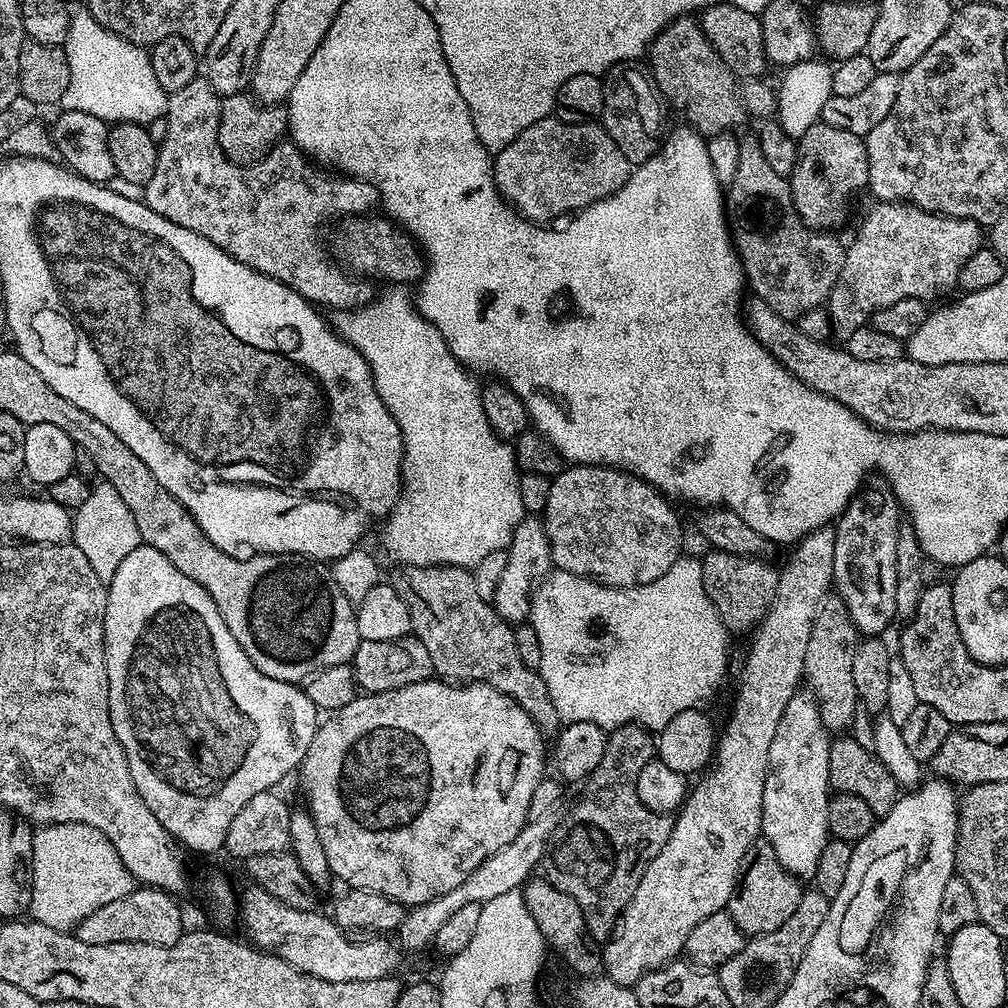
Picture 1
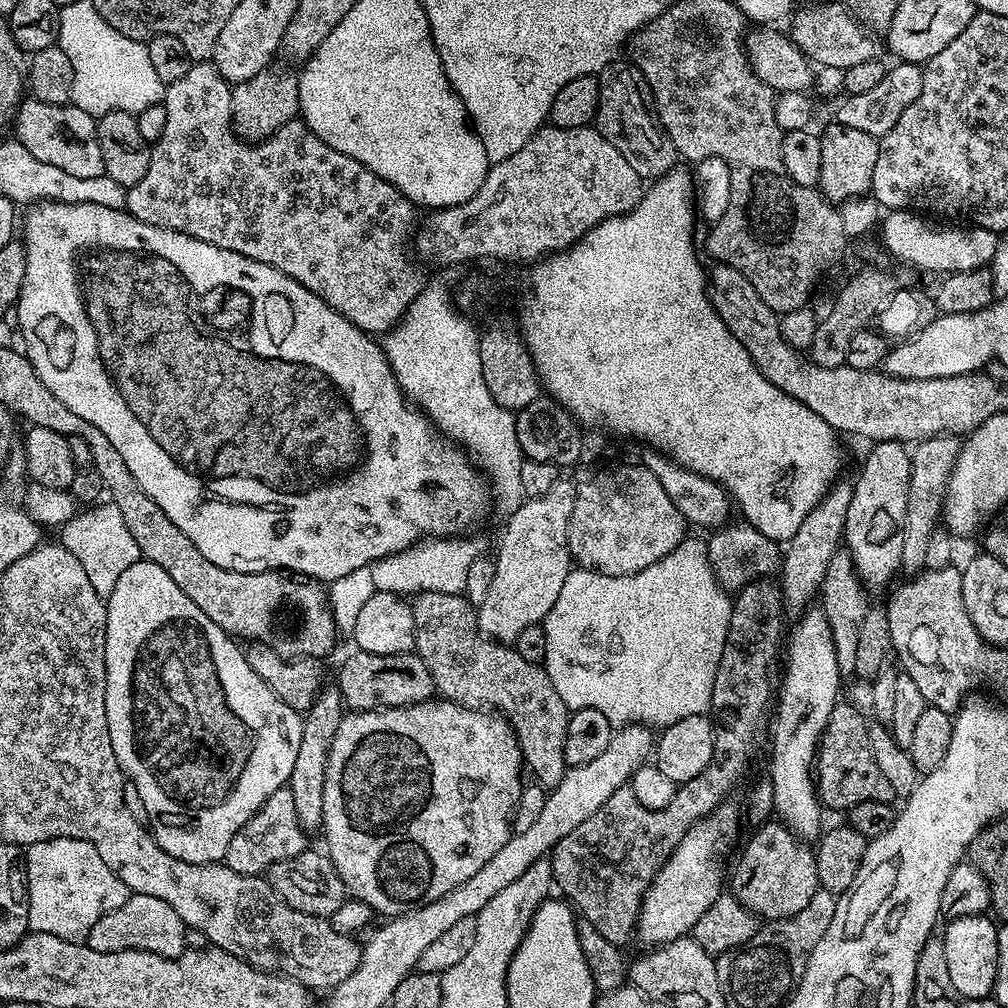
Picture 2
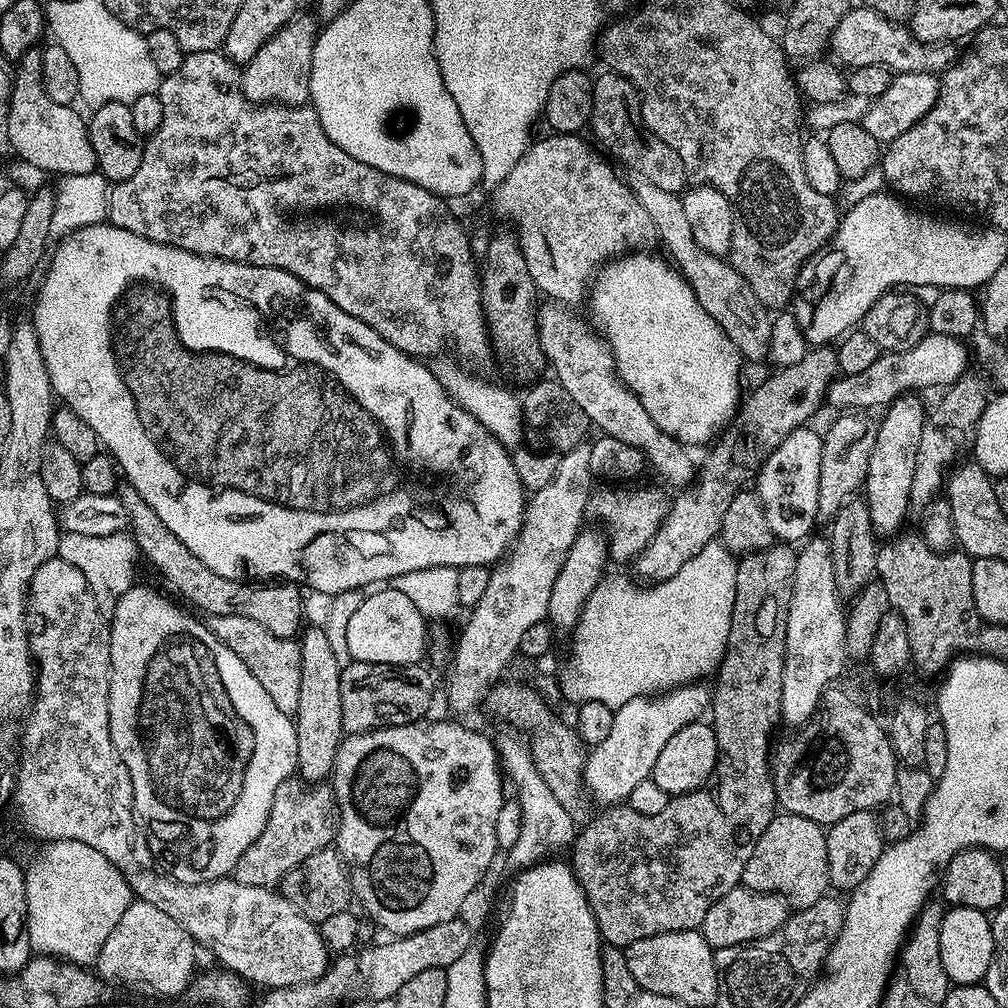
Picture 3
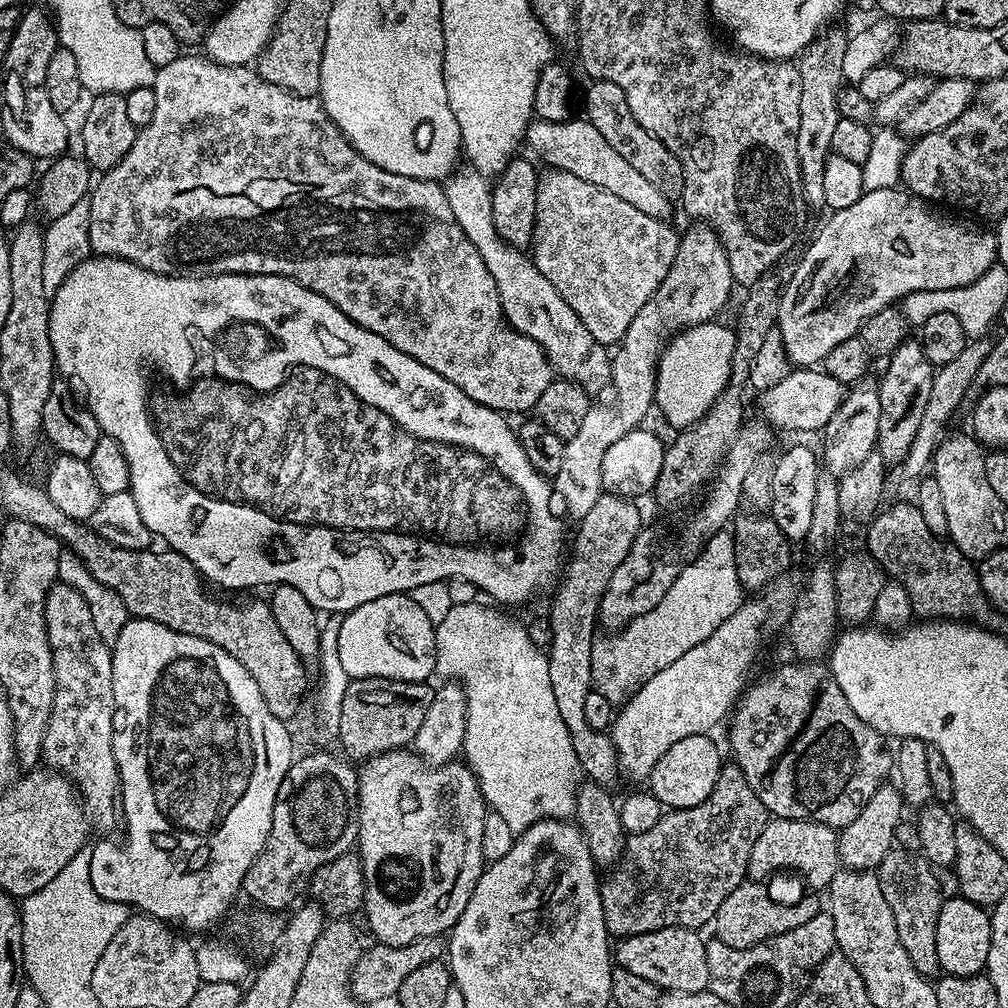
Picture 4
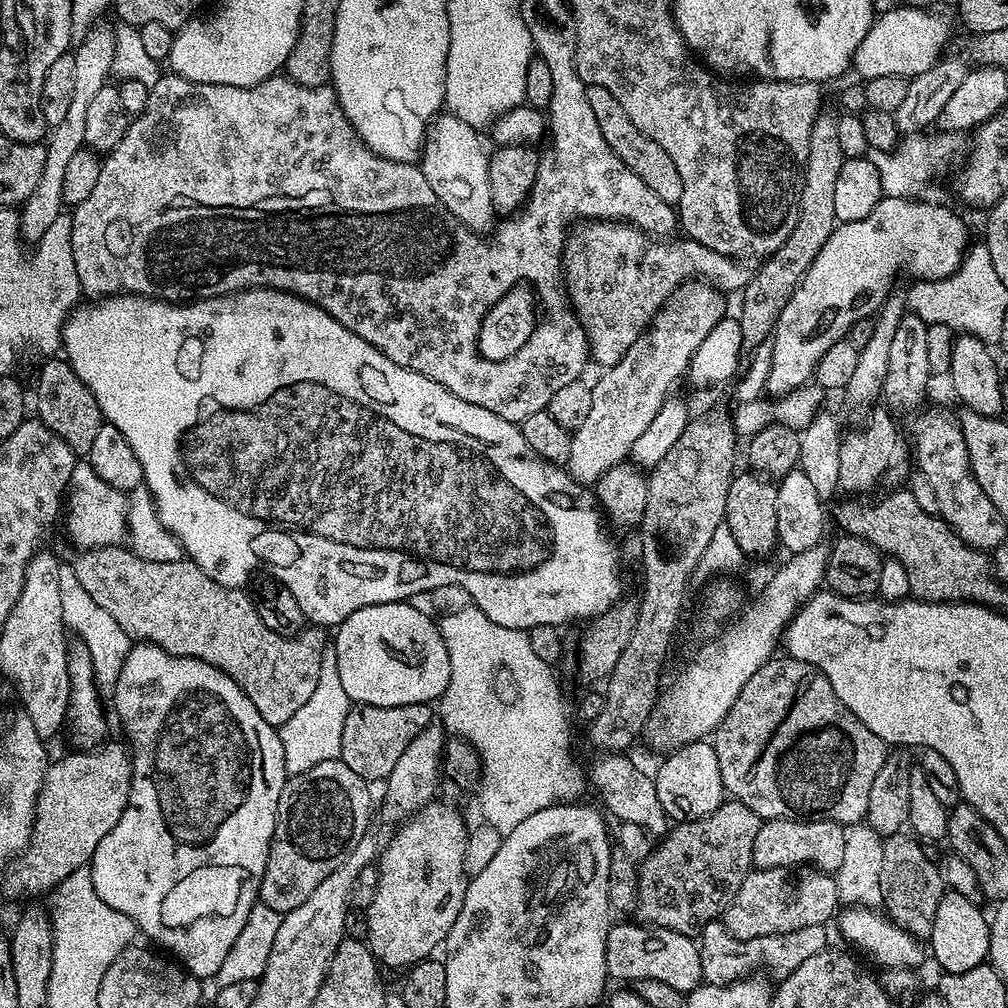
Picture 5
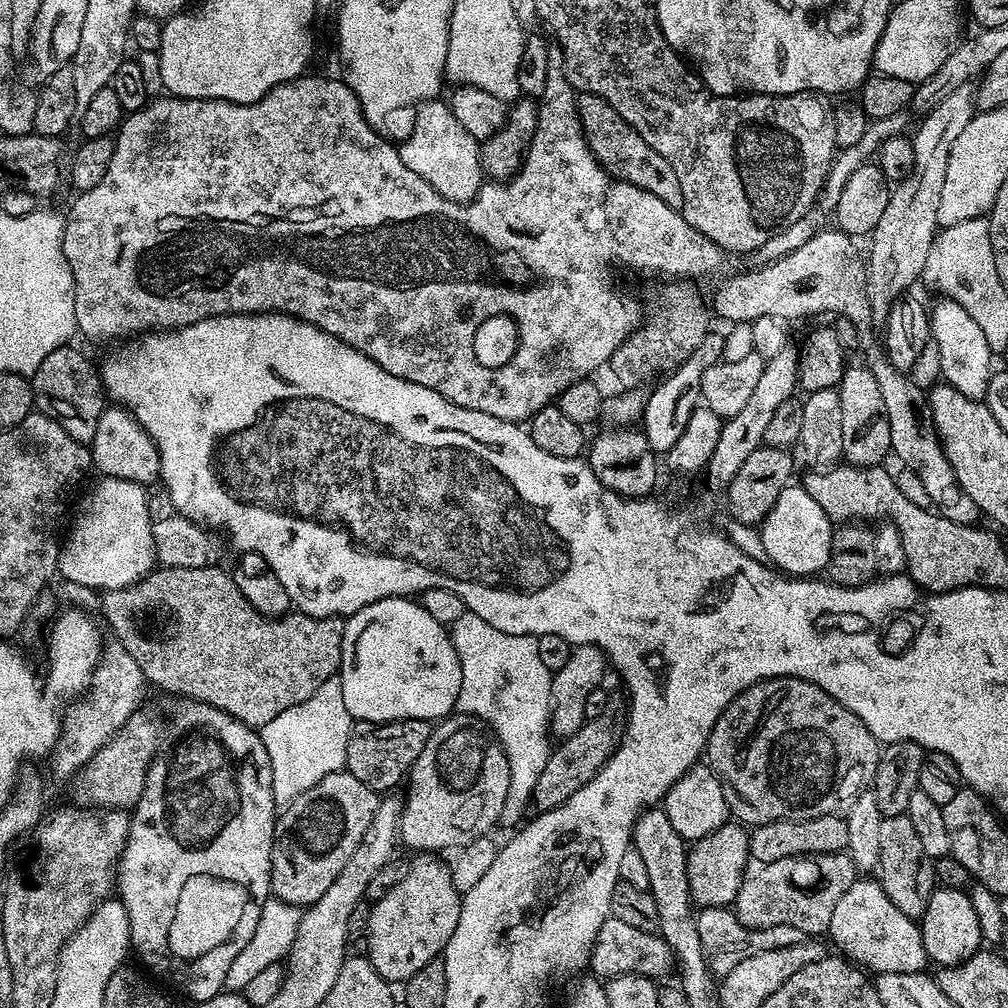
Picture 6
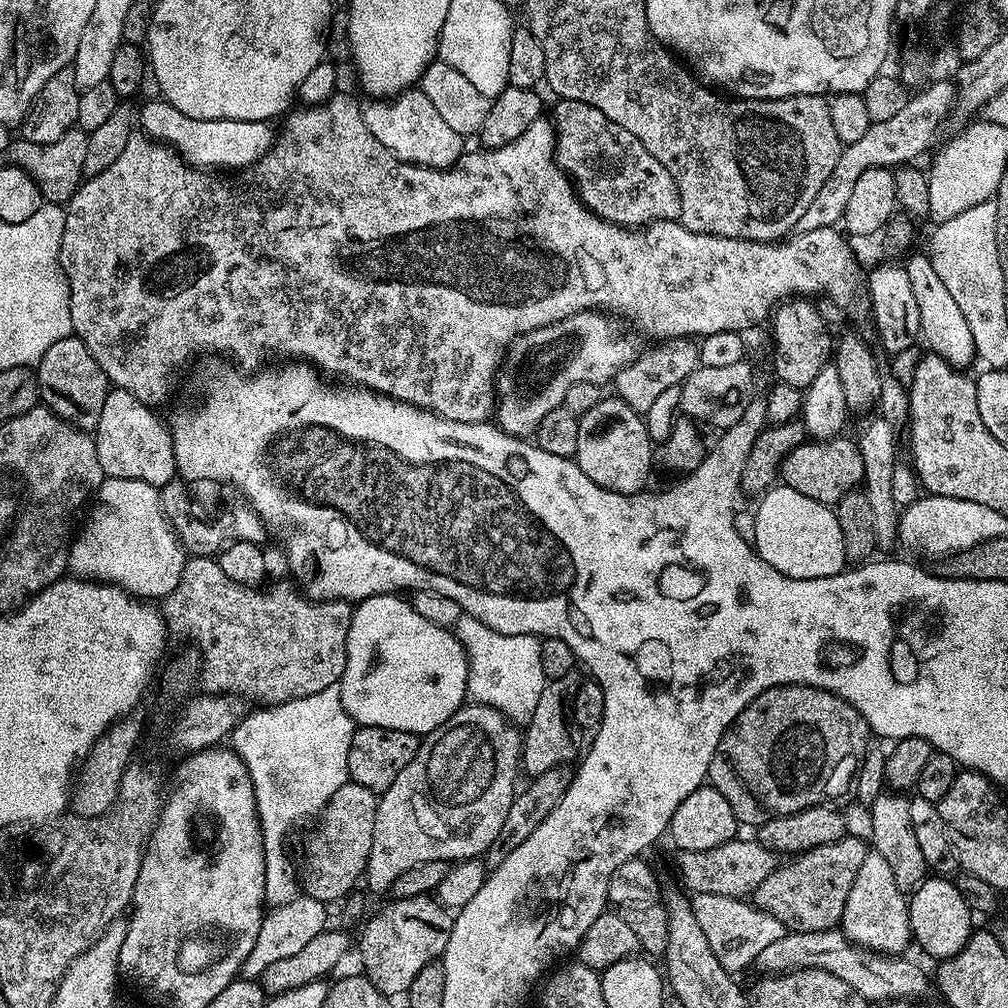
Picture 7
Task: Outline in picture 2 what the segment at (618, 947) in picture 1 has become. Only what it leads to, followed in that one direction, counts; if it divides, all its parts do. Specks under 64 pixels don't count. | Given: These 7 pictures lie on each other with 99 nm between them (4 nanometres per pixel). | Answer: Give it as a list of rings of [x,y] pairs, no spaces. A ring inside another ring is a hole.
[[[837,479],[828,492],[802,518],[798,530],[787,541],[782,552],[782,567],[778,573],[778,583],[782,593],[785,609],[789,613],[800,614],[817,599],[820,583],[826,574],[830,558],[841,547],[846,526],[846,510],[850,510],[853,481]],[[732,802],[718,805],[708,816],[704,816],[682,838],[682,842],[670,854],[670,858],[662,865],[652,884],[646,890],[644,901],[640,903],[640,917],[636,920],[635,939],[641,940],[644,946],[659,946],[677,940],[679,936],[687,936],[693,926],[714,906],[714,902],[722,895],[726,884],[726,868],[724,872],[724,855],[732,848],[735,836],[740,832],[740,812]]]

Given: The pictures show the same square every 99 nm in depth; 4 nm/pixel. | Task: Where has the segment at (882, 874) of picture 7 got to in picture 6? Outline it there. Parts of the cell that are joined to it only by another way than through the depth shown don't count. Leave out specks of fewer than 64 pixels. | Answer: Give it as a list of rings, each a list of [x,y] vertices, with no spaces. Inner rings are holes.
[[[858,878],[834,906],[828,936],[847,959],[871,973],[918,973],[925,971],[928,959],[919,923],[898,909],[874,878]]]

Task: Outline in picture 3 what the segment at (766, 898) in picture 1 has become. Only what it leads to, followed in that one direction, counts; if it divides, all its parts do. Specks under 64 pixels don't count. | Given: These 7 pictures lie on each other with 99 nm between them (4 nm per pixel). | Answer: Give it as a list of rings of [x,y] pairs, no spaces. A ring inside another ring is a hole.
[[[781,811],[770,826],[766,826],[766,834],[758,838],[758,846],[754,846],[750,862],[746,862],[742,884],[755,892],[774,892],[783,896],[792,910],[814,906],[818,898],[830,892],[825,829],[810,818]]]

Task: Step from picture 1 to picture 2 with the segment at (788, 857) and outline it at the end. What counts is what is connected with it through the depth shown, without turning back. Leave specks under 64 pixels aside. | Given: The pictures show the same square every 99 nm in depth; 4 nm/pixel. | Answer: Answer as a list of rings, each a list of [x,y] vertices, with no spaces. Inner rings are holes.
[[[812,606],[797,620],[800,621],[793,626],[792,637],[786,640],[788,661],[784,664],[784,681],[781,684],[779,681],[778,699],[774,704],[772,761],[768,764],[766,776],[772,781],[772,806],[779,823],[785,824],[789,832],[801,841],[812,842],[822,832],[822,801],[817,795],[814,765],[828,719],[841,699],[839,684],[842,677],[824,611]]]

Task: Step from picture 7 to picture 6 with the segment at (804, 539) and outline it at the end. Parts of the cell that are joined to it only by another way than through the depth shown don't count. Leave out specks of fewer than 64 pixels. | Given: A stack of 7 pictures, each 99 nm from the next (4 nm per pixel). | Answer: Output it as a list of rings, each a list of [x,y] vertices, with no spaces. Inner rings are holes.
[[[802,486],[784,488],[759,529],[768,560],[781,573],[792,578],[812,578],[827,569],[834,521],[822,510],[822,506],[818,506],[818,502],[814,502],[814,498],[810,498],[810,494],[806,494]]]

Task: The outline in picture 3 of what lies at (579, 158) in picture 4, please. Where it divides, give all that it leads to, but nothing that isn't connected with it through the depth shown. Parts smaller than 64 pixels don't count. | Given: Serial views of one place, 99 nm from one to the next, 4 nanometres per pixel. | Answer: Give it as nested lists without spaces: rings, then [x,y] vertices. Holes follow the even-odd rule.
[[[636,176],[633,181],[630,184],[632,193],[638,198],[642,210],[650,214],[655,235],[658,240],[660,236],[664,243],[663,251],[670,257],[684,281],[692,287],[698,302],[702,302],[702,310],[706,310],[706,314],[710,314],[710,318],[714,318],[714,322],[722,326],[726,338],[734,342],[745,361],[767,361],[772,316],[769,309],[758,302],[758,294],[750,290],[750,282],[746,282],[746,278],[742,278],[742,274],[738,274],[738,270],[727,259],[702,250],[698,242],[694,242],[694,234],[686,223],[686,214],[682,214],[682,202],[677,193],[661,190],[654,186],[654,182],[646,182],[646,178],[641,176]]]

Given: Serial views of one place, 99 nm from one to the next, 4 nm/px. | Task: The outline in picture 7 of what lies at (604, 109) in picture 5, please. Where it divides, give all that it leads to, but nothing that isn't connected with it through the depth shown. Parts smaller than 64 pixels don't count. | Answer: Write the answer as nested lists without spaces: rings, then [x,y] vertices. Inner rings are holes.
[[[577,100],[555,101],[556,109],[550,113],[552,127],[556,130],[556,164],[572,181],[577,197],[590,211],[609,224],[618,224],[633,230],[647,226],[655,220],[679,220],[682,210],[682,198],[678,186],[666,166],[630,134],[630,130],[610,122],[598,106],[590,106]]]

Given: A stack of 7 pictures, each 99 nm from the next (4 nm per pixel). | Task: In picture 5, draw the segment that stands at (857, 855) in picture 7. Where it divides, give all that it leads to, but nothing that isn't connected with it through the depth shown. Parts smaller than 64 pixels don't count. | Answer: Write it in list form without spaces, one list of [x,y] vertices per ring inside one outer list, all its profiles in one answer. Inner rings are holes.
[[[756,868],[738,886],[738,894],[728,903],[722,917],[726,931],[735,940],[762,938],[802,930],[802,926],[827,925],[841,907],[835,875],[815,870],[804,870],[796,884],[787,880],[785,869]]]

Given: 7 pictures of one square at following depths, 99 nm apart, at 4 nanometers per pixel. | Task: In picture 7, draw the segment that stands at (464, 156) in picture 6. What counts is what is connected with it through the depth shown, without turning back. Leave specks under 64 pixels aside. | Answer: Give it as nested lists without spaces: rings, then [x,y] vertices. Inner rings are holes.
[[[419,90],[401,92],[395,98],[372,98],[363,105],[364,121],[398,159],[411,164],[418,164],[421,168],[451,168],[466,151],[465,137],[457,134],[445,119],[438,114],[438,109],[426,98],[426,94]]]

